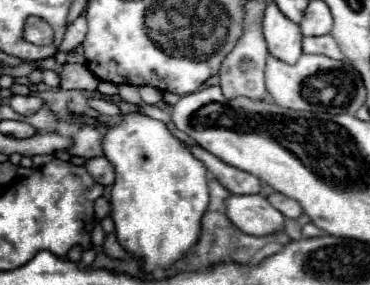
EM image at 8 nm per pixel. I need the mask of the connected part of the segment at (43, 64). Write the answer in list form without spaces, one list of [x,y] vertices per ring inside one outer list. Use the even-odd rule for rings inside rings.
[[[54,57],[44,59],[44,61],[34,61],[32,65],[38,65],[40,69],[52,69],[60,73],[60,87],[62,89],[86,89],[86,91],[96,91],[98,77],[82,63],[58,63]]]

